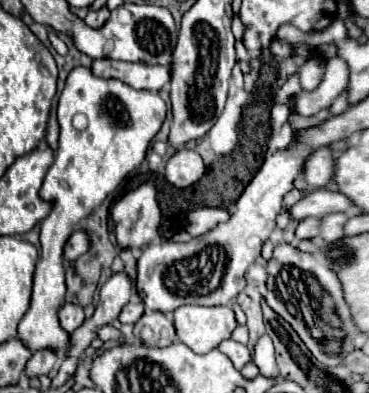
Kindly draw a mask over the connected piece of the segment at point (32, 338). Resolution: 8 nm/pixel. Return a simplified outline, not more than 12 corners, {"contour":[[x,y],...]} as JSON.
{"contour":[[74,68],[16,338],[66,352],[64,244],[144,160],[158,92]]}

